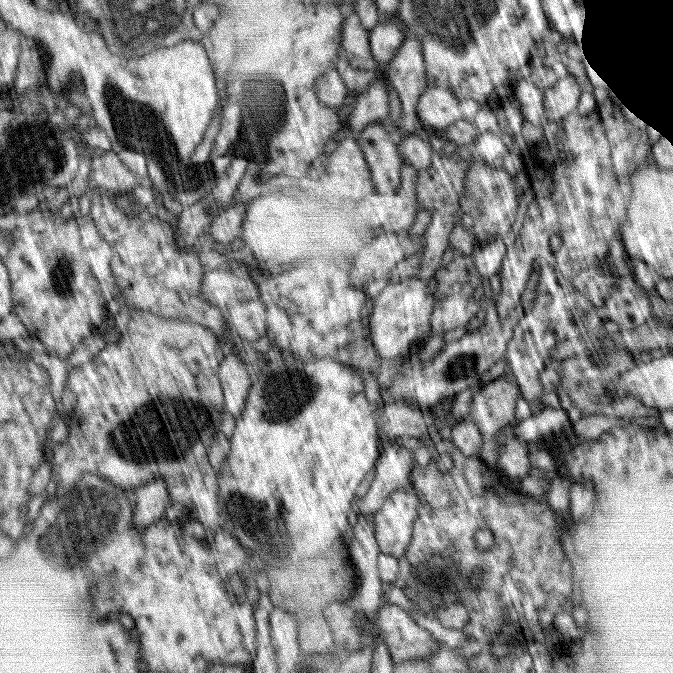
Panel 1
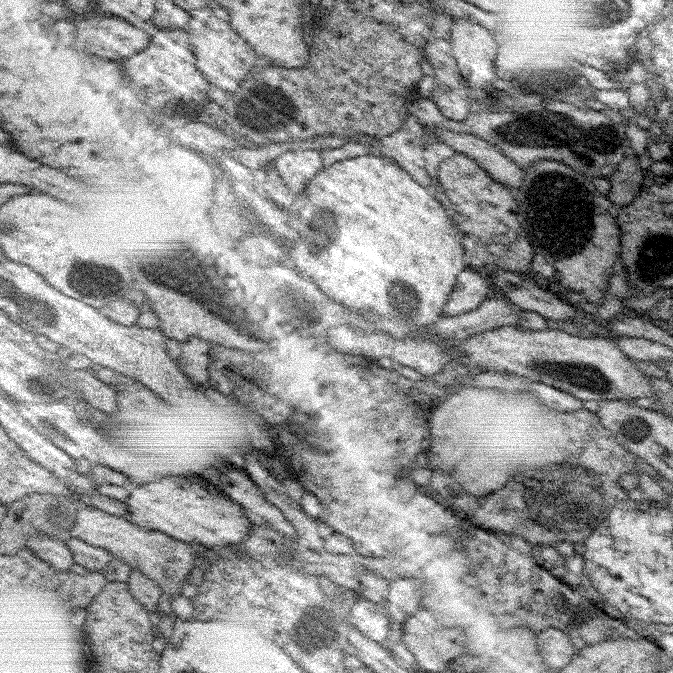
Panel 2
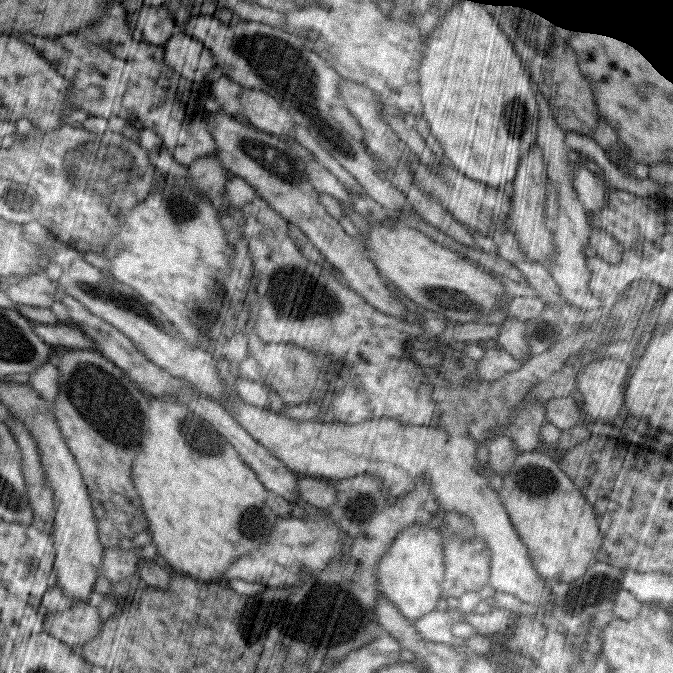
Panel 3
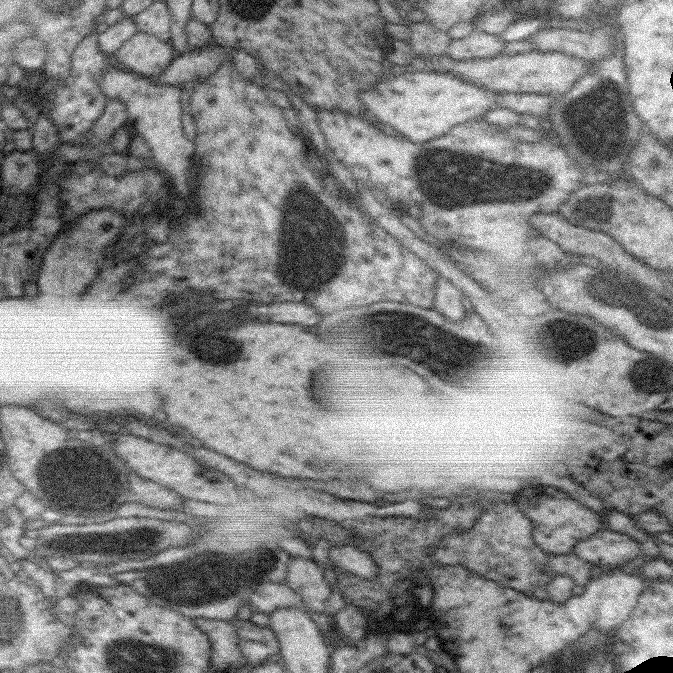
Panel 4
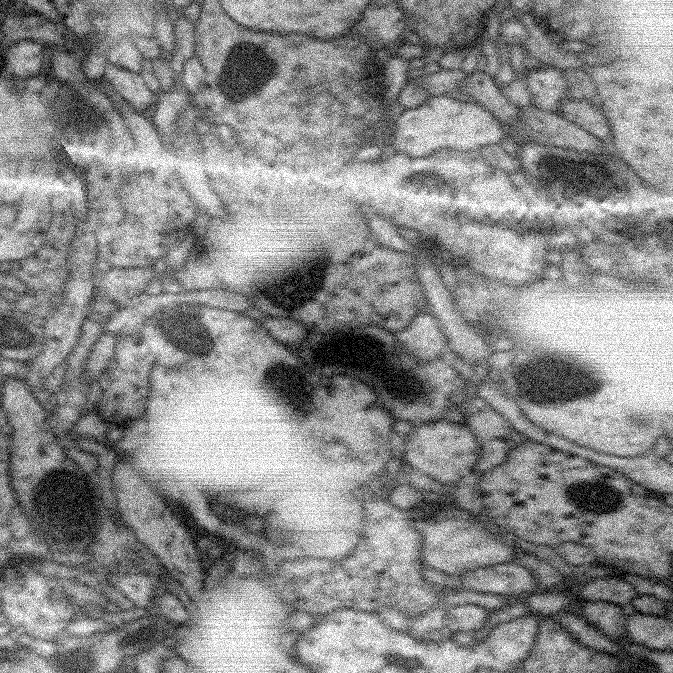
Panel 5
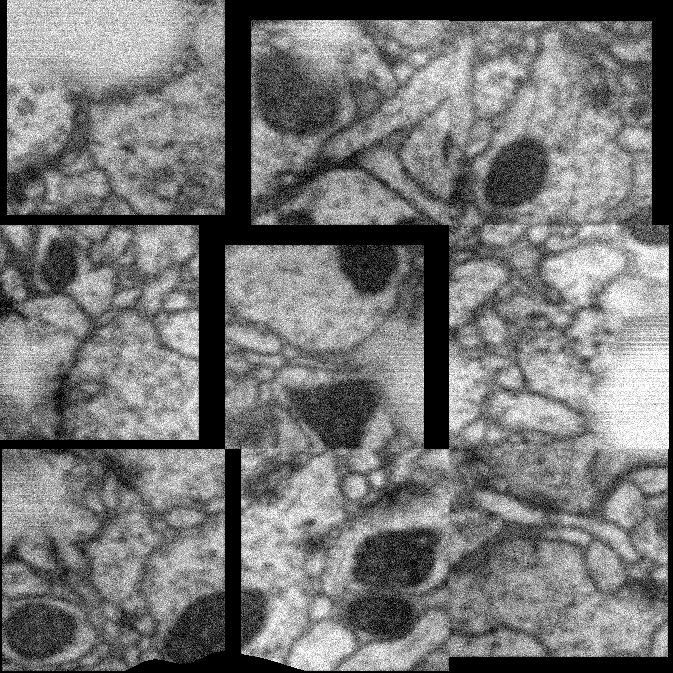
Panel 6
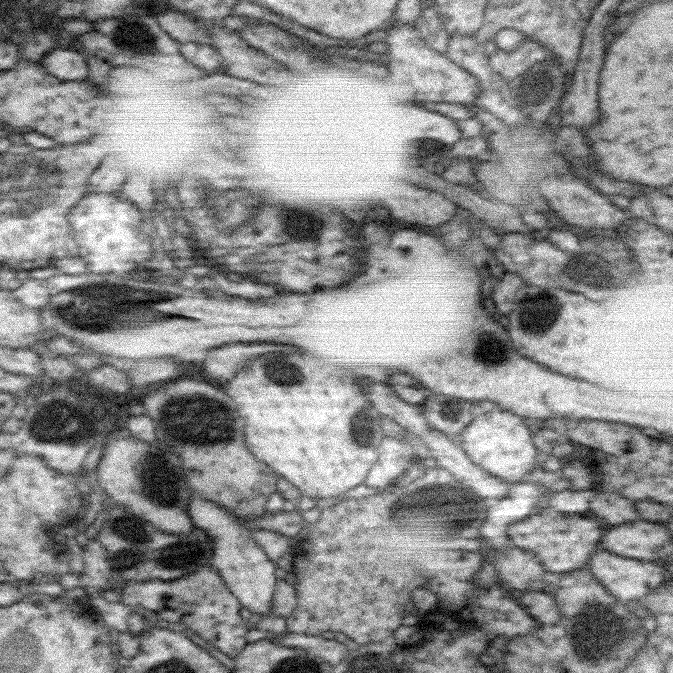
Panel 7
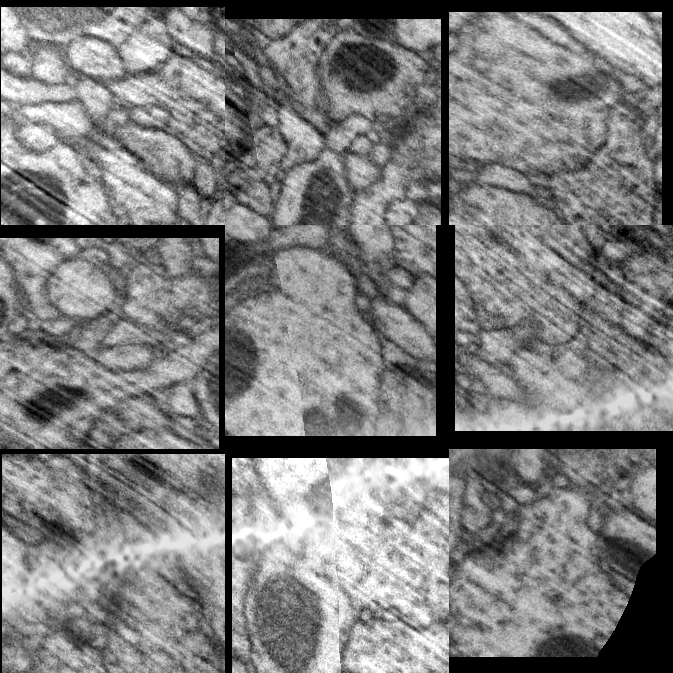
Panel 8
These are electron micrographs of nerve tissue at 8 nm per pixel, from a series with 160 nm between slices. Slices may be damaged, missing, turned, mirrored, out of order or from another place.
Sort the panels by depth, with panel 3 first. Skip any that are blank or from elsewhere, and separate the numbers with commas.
3, 7, 2, 4, 5, 1, 8, 6

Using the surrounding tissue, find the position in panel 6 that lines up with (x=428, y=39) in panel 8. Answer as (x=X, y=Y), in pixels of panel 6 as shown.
(x=322, y=619)

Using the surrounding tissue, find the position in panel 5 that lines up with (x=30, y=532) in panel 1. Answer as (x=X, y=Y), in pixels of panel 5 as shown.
(x=199, y=104)

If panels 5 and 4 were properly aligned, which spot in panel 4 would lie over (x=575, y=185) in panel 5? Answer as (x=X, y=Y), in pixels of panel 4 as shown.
(x=592, y=127)

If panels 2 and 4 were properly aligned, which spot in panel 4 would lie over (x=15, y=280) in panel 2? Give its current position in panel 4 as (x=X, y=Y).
(x=626, y=323)

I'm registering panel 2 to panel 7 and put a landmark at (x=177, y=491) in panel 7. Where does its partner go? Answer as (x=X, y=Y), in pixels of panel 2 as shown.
(x=541, y=191)

